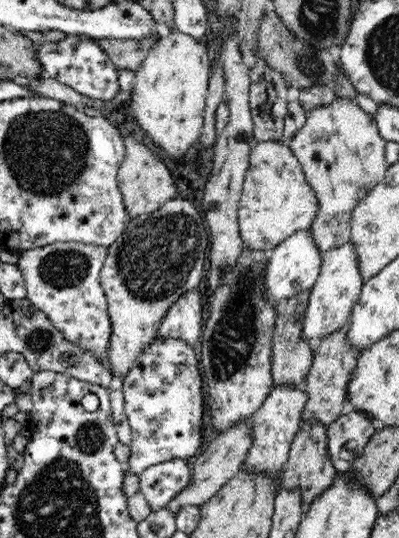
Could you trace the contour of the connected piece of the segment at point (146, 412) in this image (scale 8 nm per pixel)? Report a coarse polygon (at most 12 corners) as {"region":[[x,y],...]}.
{"region":[[157,335],[123,378],[126,472],[199,452],[194,346]]}

